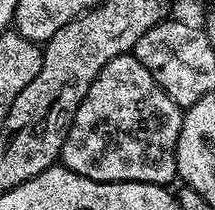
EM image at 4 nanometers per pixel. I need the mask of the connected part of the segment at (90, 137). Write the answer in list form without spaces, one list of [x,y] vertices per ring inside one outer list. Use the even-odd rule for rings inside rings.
[[[132,53],[115,57],[107,61],[99,77],[91,81],[91,89],[87,89],[87,97],[83,97],[65,138],[60,166],[100,183],[154,183],[160,187],[172,184],[177,179],[175,153],[182,114],[182,107],[157,84],[147,69],[143,69]]]

